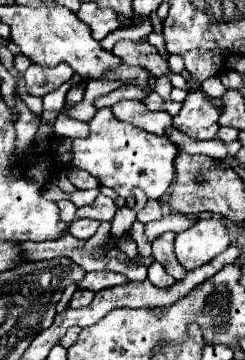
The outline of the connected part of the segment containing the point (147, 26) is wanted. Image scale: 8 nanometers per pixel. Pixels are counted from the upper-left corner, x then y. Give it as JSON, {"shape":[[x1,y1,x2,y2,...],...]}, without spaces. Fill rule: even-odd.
{"shape":[[146,16,143,18,140,26,132,26,130,28,118,29,104,39,108,39,108,51,111,51,115,43,120,39,131,39,138,41,141,39,146,39,148,35,152,32,153,27,151,23,151,18]]}

